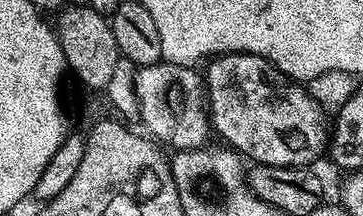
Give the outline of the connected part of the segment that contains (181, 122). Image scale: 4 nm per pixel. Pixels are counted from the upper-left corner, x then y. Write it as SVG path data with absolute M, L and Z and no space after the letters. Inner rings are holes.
M159 61L139 68L135 72L135 95L138 97L141 124L144 123L145 132L159 144L170 146L171 150L188 151L205 144L206 131L209 132L208 109L204 98L204 83L201 76L196 75L195 68L180 66L178 63Z

